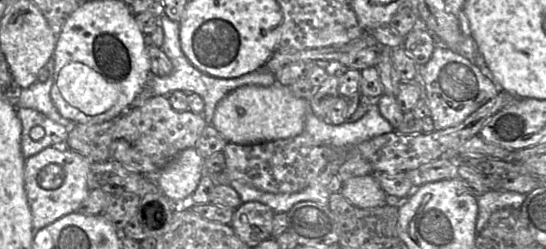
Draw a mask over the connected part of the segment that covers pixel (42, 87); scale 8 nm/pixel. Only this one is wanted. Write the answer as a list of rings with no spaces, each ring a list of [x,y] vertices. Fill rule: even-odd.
[[[52,58],[46,63],[45,67],[48,68],[47,81],[40,82],[36,81],[31,86],[21,90],[21,95],[19,103],[16,108],[31,108],[34,109],[51,120],[66,126],[68,129],[73,125],[73,123],[57,111],[55,105],[52,102],[50,96],[50,90],[53,83],[54,74],[54,61]]]

